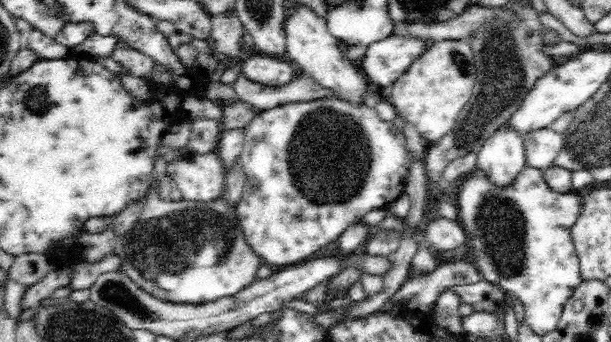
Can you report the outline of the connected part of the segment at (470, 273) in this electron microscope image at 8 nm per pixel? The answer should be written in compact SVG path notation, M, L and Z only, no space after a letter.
M467 260L439 263L437 268L429 274L408 277L401 289L388 300L426 314L436 301L436 297L456 285L471 285L483 281L482 274L472 262Z

